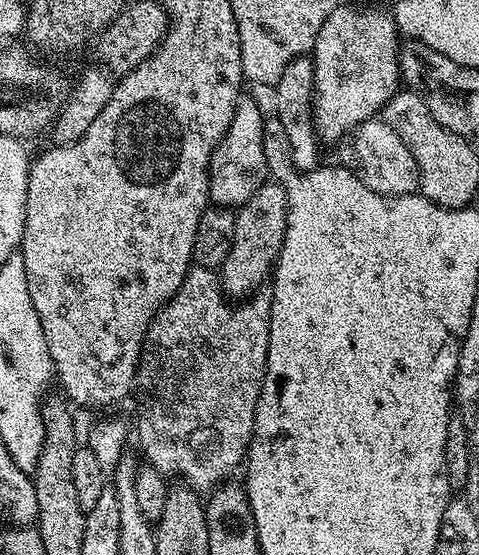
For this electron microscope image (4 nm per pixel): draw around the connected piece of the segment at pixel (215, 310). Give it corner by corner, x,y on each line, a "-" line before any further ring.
192,266
187,272
181,289
153,317
143,342
143,352
139,355
139,370
137,372
137,395
143,398
143,408
139,411
139,447
143,450
146,462
161,474
174,477
200,493
210,493
224,481
230,480
235,466
244,462
247,448
251,445
251,434
255,428
255,410
259,394
265,381
265,369
269,357
269,325
271,324
271,293
270,290
260,289
254,295
239,301
231,302
223,294
222,278
210,267

